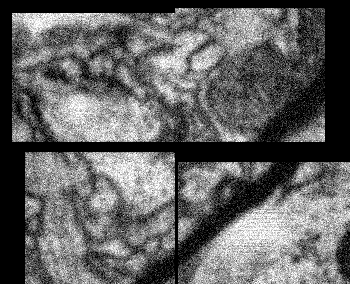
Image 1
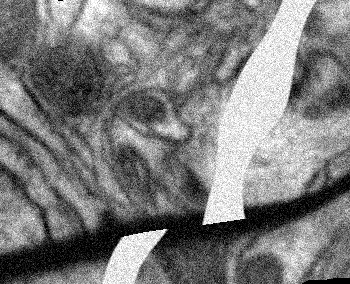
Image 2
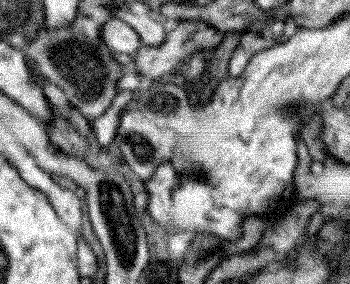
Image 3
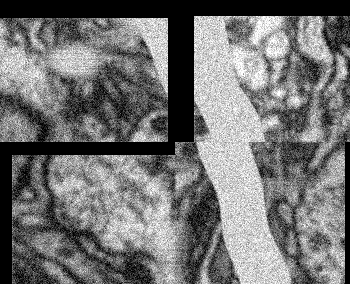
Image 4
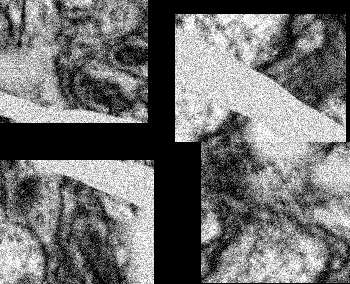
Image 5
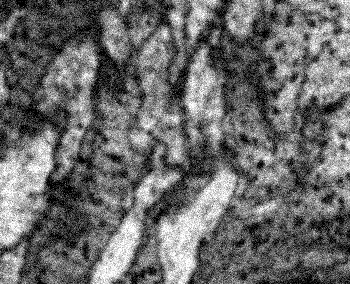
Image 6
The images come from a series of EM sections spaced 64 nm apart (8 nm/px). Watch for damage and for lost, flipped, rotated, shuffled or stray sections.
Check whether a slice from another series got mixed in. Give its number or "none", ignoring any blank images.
6

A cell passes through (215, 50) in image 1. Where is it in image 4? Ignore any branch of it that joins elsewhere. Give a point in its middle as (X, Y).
(276, 47)

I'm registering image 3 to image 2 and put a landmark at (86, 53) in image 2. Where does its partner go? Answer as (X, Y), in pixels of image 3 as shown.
(95, 37)

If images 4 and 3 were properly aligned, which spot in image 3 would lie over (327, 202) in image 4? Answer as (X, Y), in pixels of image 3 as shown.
(33, 220)

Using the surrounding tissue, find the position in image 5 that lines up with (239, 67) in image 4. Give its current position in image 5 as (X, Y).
(134, 13)

